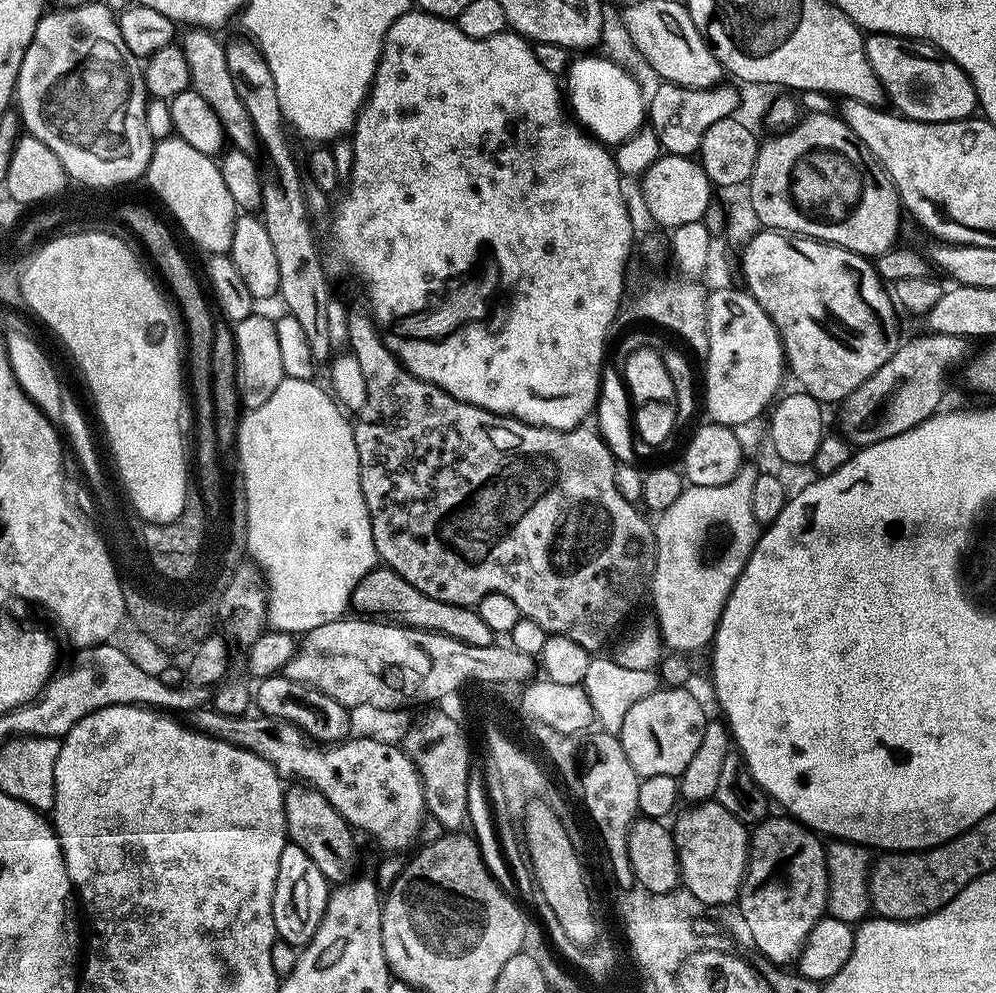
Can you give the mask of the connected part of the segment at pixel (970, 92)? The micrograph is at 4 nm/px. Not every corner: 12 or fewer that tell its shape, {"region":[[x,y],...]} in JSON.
{"region":[[873,32],[864,49],[907,120],[966,120],[968,75],[928,41]]}

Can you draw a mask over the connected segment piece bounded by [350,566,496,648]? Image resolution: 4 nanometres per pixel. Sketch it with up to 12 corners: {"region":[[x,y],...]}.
{"region":[[377,566],[352,592],[362,614],[475,648],[496,634],[473,608],[422,594]]}

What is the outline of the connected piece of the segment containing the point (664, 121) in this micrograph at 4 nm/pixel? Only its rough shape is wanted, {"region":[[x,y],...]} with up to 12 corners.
{"region":[[662,82],[648,120],[667,155],[692,156],[739,104],[727,84]]}

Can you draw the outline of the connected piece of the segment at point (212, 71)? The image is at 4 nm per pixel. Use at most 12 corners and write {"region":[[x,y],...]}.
{"region":[[215,31],[182,36],[191,88],[222,122],[227,143],[260,152]]}

